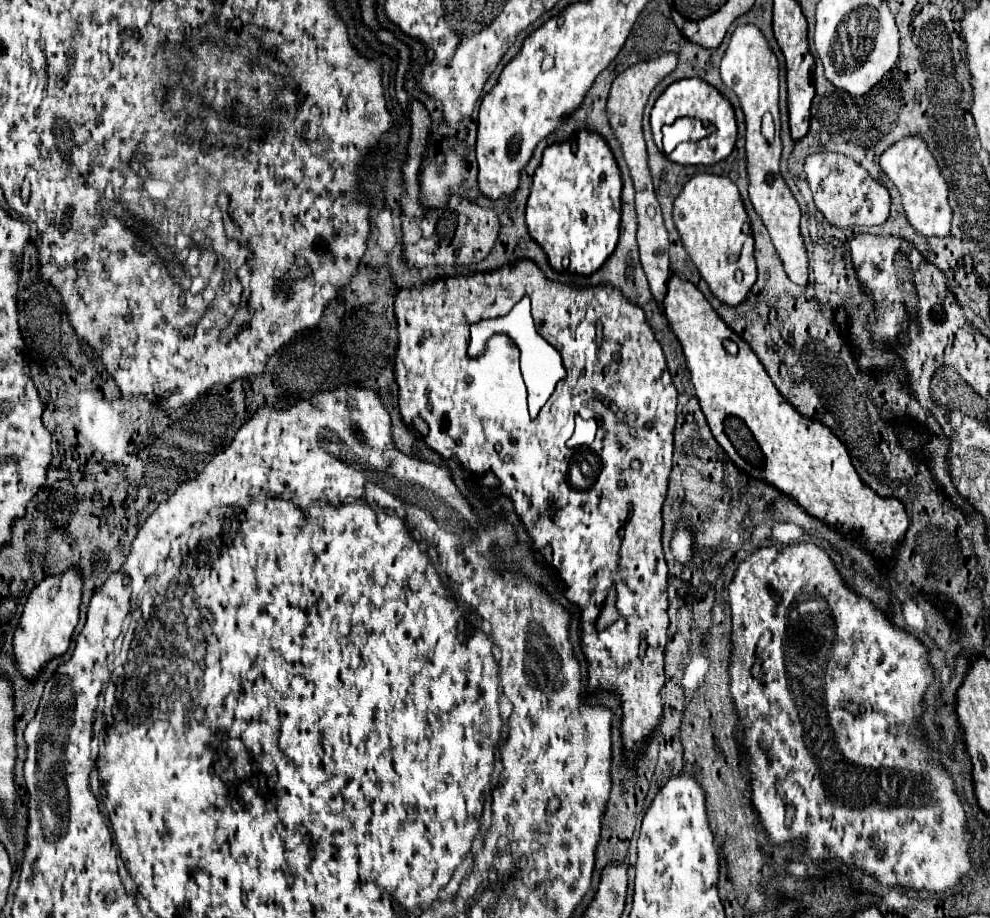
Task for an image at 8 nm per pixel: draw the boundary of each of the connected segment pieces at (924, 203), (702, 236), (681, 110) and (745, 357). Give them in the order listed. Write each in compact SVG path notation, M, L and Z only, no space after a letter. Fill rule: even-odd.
M905 136L889 146L881 156L881 170L897 186L907 220L923 236L947 236L951 230L951 206L949 206L949 186L941 176L937 160L931 156L925 140L921 136Z
M695 174L673 204L673 220L685 250L711 292L729 306L741 304L757 280L757 268L751 226L737 186L725 176Z
M683 78L673 82L655 102L653 110L651 110L651 130L653 130L653 138L655 144L661 146L661 128L665 124L671 124L675 118L699 118L703 124L715 124L715 132L711 136L707 136L701 142L685 142L678 147L667 158L675 164L683 164L683 166L699 166L699 164L715 164L719 160L725 160L737 140L737 120L735 120L735 110L731 106L731 102L727 98L723 98L719 94L717 88L713 88L711 84L707 84L701 78Z
M669 276L663 298L663 316L665 322L671 324L669 330L675 332L675 340L679 340L683 348L689 378L705 420L729 458L751 476L769 480L775 488L793 496L811 516L825 520L829 526L835 526L845 534L861 530L861 542L877 558L891 556L895 544L903 540L909 526L905 506L899 500L881 498L869 490L855 472L845 444L819 420L801 416L783 400L751 346L727 328L697 286L689 280L679 280L679 276ZM725 338L737 342L737 356L729 356L723 350ZM727 416L737 416L749 426L763 454L763 474L761 470L755 472L725 436L723 420Z

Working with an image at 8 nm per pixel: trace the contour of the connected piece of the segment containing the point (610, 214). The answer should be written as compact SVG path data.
M585 128L573 140L565 140L565 142L551 144L551 146L545 148L541 166L537 168L537 172L533 176L533 188L531 188L531 196L529 196L529 202L527 202L527 228L529 228L531 238L537 240L543 246L545 254L549 256L549 262L551 262L553 270L559 272L561 270L561 260L569 258L571 260L571 264L569 264L571 272L575 272L575 274L593 274L613 254L613 250L617 246L617 238L619 238L619 224L621 224L621 194L623 194L623 180L621 180L619 166L613 158L611 148L607 148L607 142L603 142L603 136L599 136L599 132L587 132L587 128Z

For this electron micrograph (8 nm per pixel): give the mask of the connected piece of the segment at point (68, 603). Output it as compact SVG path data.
M79 566L67 568L61 576L47 576L31 590L13 640L17 664L29 680L33 680L35 674L43 668L43 664L49 662L53 656L61 656L67 652L73 630L79 622L81 596L83 596L83 572Z

